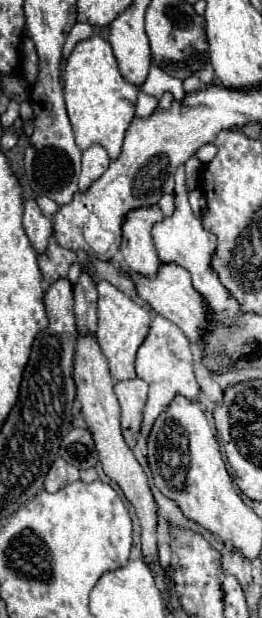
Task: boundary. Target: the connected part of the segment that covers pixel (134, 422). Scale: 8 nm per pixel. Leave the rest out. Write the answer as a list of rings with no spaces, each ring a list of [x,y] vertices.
[[[138,377],[128,381],[118,381],[114,385],[114,393],[122,407],[122,435],[128,447],[134,447],[142,425],[142,409],[146,405],[148,385]]]

